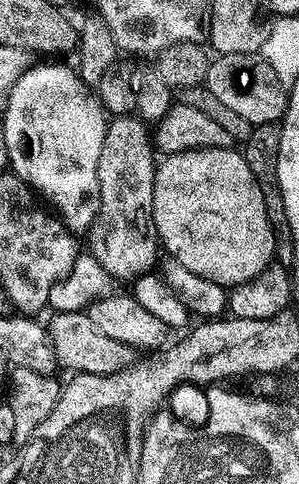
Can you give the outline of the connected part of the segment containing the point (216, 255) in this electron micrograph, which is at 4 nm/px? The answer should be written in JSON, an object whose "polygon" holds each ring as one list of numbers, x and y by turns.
{"polygon":[[231,146,199,147,168,154,156,165,153,184,155,232,170,257,189,271,224,288,232,288,253,280,271,265,275,257,273,230,265,212,261,187,254,179,242,153]]}

